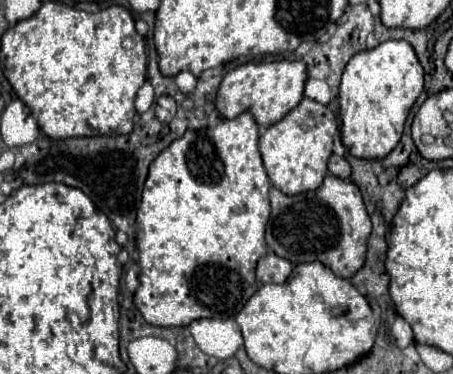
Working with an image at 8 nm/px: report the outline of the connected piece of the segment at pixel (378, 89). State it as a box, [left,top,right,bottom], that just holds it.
[337,41,423,159]

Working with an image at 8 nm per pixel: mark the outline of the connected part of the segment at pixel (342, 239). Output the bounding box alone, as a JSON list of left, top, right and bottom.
[265,173,371,279]

